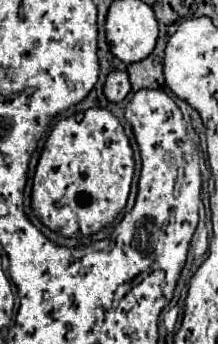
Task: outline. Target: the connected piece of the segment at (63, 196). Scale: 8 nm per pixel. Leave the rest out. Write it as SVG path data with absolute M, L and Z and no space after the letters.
M104 108L78 112L62 118L44 144L34 174L32 210L44 226L62 236L96 234L126 206L132 176L134 156L120 120Z

